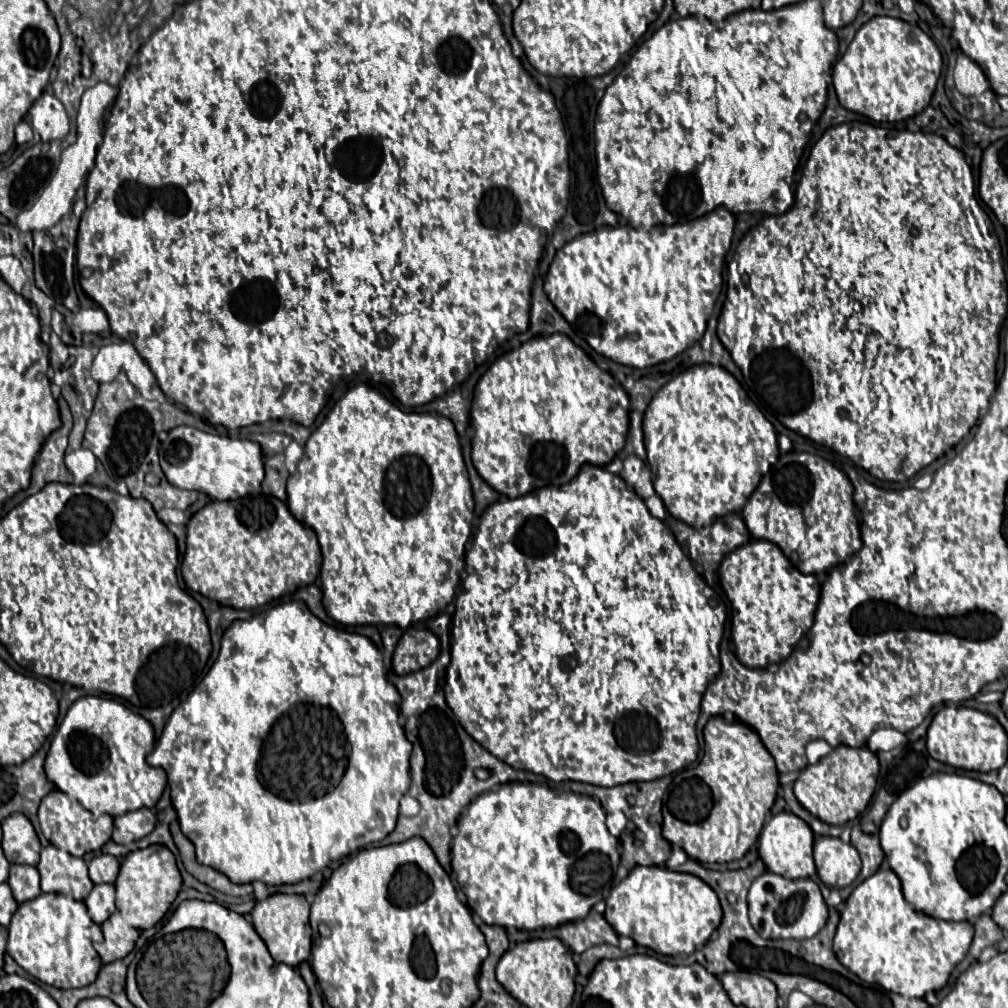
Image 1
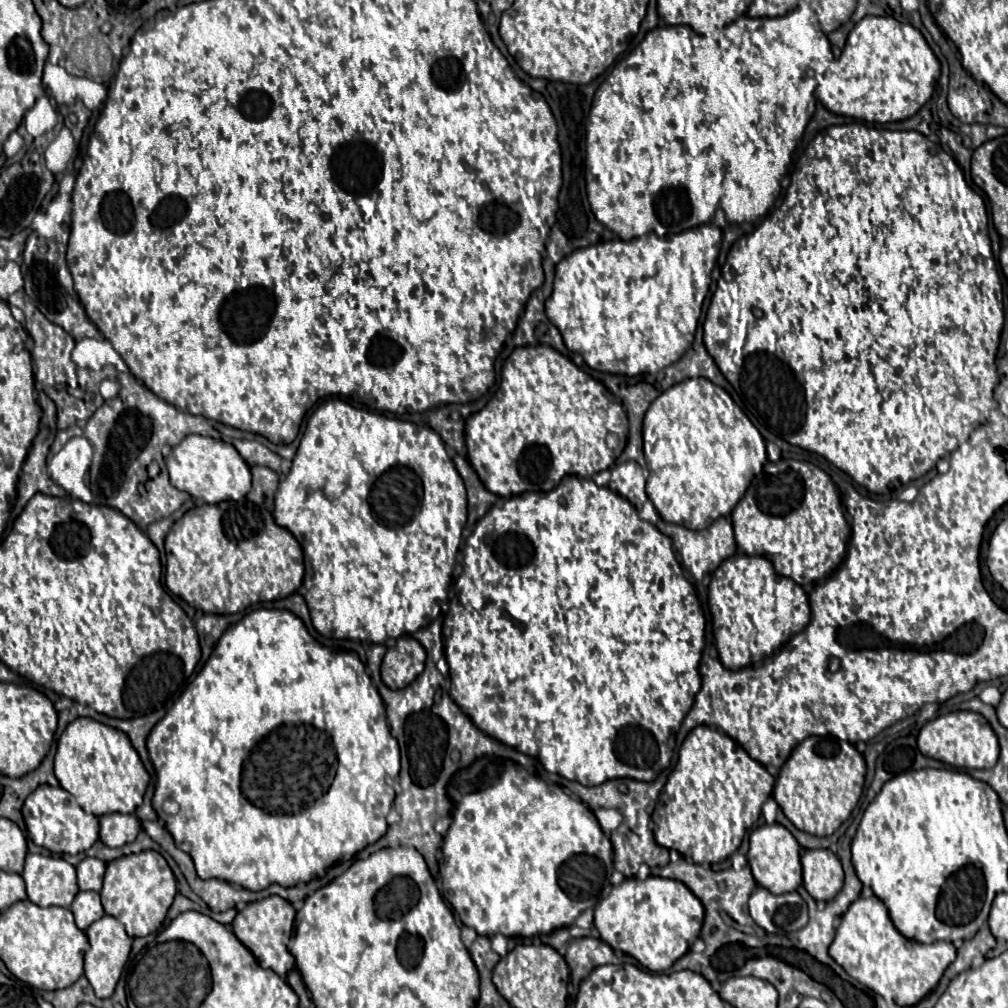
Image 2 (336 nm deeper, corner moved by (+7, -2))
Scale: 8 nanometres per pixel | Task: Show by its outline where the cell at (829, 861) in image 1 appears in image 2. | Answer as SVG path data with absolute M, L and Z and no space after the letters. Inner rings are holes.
M810 849L804 853L804 887L816 901L830 901L842 889L844 871L840 859L830 849Z

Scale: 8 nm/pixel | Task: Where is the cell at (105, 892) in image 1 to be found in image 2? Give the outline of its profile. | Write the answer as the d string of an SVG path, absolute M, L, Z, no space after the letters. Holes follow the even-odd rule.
M80 891L72 905L70 905L76 925L78 929L88 929L88 925L92 925L92 921L98 921L104 915L102 903L100 903L100 895L96 891Z

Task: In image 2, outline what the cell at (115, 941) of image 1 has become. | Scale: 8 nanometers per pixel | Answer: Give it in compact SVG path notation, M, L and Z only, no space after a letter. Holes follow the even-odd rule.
M104 915L102 919L94 921L86 929L86 935L90 939L90 949L84 955L84 977L90 981L96 997L100 997L100 999L112 997L114 987L116 987L116 983L120 979L120 973L122 973L122 969L124 969L124 965L128 961L132 939L126 935L124 925L116 917L110 917L110 915Z

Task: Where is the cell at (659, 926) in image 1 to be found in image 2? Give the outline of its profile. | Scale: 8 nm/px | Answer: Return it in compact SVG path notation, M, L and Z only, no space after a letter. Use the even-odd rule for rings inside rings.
M630 877L612 887L612 893L594 909L594 927L600 939L612 949L632 955L650 971L666 971L698 939L704 921L700 899L680 881L648 877L644 881Z

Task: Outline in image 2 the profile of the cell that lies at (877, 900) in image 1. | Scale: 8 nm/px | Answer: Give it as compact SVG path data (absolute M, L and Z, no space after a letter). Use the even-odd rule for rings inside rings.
M870 895L856 899L842 915L836 939L830 945L830 955L850 977L874 993L882 995L884 989L886 1001L894 1001L896 1005L916 1005L938 985L942 973L954 961L956 949L946 941L920 945L904 939L892 925L886 905L878 897Z

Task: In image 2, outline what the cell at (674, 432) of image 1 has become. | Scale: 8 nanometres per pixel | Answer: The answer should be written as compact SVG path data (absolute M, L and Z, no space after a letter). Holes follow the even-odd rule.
M704 377L686 379L652 401L643 419L642 436L643 452L650 471L646 479L648 499L664 521L684 525L686 529L704 529L718 517L730 515L746 493L750 481L762 473L767 462L765 441L758 429L722 387Z

